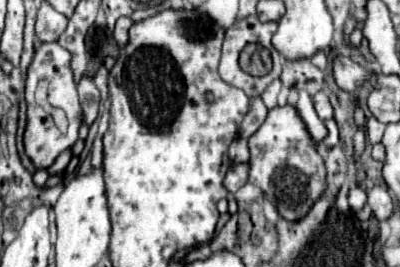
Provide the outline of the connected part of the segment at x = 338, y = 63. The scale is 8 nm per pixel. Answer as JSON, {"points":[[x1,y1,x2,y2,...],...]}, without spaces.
{"points":[[335,55,333,59,333,77,339,89,353,93,355,87,361,87,363,81,367,79,367,69,355,63,351,57,345,55]]}

